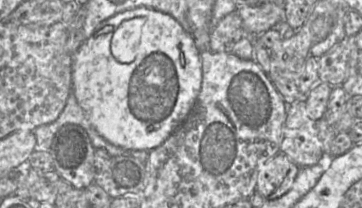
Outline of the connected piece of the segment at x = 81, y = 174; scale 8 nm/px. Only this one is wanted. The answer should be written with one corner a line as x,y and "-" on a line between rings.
78,125
63,126
54,136
49,153
53,170
76,189
94,183
96,169
94,148
87,132

